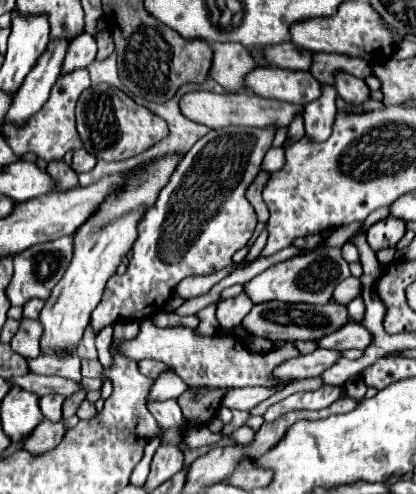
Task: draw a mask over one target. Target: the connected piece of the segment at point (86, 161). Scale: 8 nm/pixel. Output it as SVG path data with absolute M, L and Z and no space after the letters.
M83 148L73 152L73 170L75 172L91 172L97 164L97 158L91 156L89 152L85 152Z

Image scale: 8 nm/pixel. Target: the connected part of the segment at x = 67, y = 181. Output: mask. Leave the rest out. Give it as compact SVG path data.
M49 162L47 172L49 172L49 176L55 180L55 190L57 190L57 192L59 192L59 190L65 192L67 188L79 186L77 174L75 174L65 162Z

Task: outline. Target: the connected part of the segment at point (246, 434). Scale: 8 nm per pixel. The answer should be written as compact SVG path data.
M247 425L242 426L232 434L232 438L235 442L241 445L250 444L254 436L255 432Z

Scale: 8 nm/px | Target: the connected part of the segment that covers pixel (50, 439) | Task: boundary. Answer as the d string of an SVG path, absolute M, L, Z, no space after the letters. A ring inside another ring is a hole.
M61 418L59 422L51 422L51 420L43 420L33 432L31 436L25 440L23 448L33 452L33 454L41 454L47 452L51 448L55 448L59 444L59 440L65 436L67 426L65 420Z

